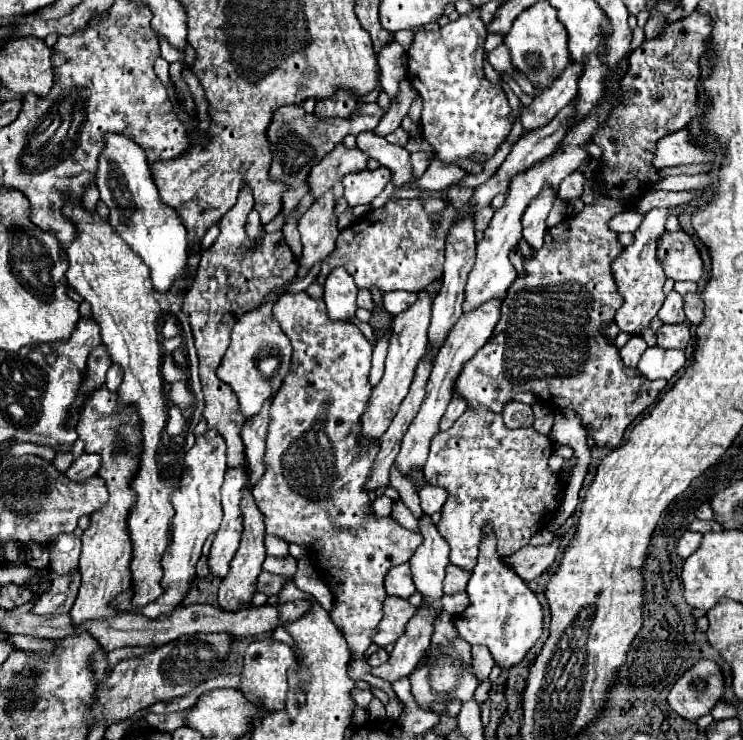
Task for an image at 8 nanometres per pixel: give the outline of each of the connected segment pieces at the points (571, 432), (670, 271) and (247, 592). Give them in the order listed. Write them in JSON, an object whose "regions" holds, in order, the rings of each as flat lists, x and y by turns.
{"regions":[[[570,409,555,412,552,433,556,443,570,445,576,457,576,465,572,469,572,475,570,475,570,481,568,481,568,487,560,505,562,515,556,515,554,525,548,525,550,531,556,531,578,507,578,493,582,489,582,483,588,473,588,465,590,465,590,449,586,445,586,431,582,427,582,421,576,415,572,415]],[[664,233,658,241,658,257,662,259,666,277,674,281,698,283,704,275,704,263,694,239,684,233]],[[246,485,244,491,242,491,242,525,244,525,244,531,242,531,242,539,240,539,240,547,230,563,230,573,222,579,222,585,220,585,220,591,218,591,218,603,224,611,238,611,242,605,250,603,252,601,252,595,254,595,254,581,256,577,262,573,262,563,266,559,266,547,264,547,264,515,258,511,256,503,254,503,254,497,250,493,250,487]]]}

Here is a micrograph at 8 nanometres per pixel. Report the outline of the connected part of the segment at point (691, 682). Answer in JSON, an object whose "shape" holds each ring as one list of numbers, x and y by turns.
{"shape":[[696,661,670,689,668,703,684,719,696,721,710,713,710,709,722,699,724,679,714,661]]}

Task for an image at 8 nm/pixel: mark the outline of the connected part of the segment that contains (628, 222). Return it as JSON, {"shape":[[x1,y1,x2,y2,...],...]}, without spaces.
{"shape":[[630,209,630,211,624,211,622,215,616,215,616,217,610,221,610,229,612,229,612,231,618,231,618,233,624,233,624,231,634,233,634,231,640,227,642,219,644,219,644,215,640,215,640,213,636,213,636,211]]}

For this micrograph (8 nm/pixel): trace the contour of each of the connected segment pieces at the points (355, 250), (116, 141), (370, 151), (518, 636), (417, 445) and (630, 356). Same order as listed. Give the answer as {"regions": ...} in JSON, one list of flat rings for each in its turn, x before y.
{"regions":[[[390,199,382,209,374,209,354,219,344,231,340,231,336,251,330,259,324,260,314,283,324,285,332,268,343,266,354,277,358,289,376,287,382,293,398,289,418,293,432,283,432,279,442,277,448,231,464,215,466,211,456,209,450,201,446,201,438,219,432,219,422,199]],[[106,135,106,149,102,151,102,159,98,163,98,191,100,199,110,209,108,221,114,233,122,237,150,267,154,291,170,293,176,281,184,275,188,259,186,227,178,211,160,199,146,155,134,141,120,135]],[[362,131,356,137,358,147,362,147,362,151,368,157,374,157,380,165,388,167,392,171,392,181,396,187,402,187,404,183,414,181,410,175,410,153,400,147,400,145,392,145,386,141,386,137,376,135,374,131]],[[486,523,482,531,484,531,484,537,480,543,478,563,466,587,470,605,464,613,454,617,454,623,462,639,466,639,470,645,476,645,476,643,486,645,490,653,494,655,494,661,500,667,508,669,516,665,518,661,522,661,526,651,542,635,542,627,544,627,542,607,536,595,526,587,526,583,506,563,506,557,498,555,498,549,496,549,498,539,490,523]],[[486,303,486,307,478,307,478,311,472,311,470,315,462,315,458,319,458,323,452,327,446,343,440,347,436,359,434,359,434,367,430,373,430,379,426,383,426,397,420,405,418,415,414,417,414,421,410,423,404,439,402,439,402,447,400,453,396,457,396,465,402,473,410,471,410,467,424,467,426,463,426,455,430,449,430,441,432,437,438,433,438,423,446,411,446,405,454,393,454,383,458,379,458,373,462,371,464,363,468,359,474,357,474,353,488,341,488,337,492,335,498,319,500,319,500,303]],[[632,335,630,339,628,339,628,343,620,349,620,357,622,357,622,361,624,361,624,365,626,367,636,367,636,363,640,361,640,357,642,357,642,353,646,351,646,341,640,337,640,335]]]}

